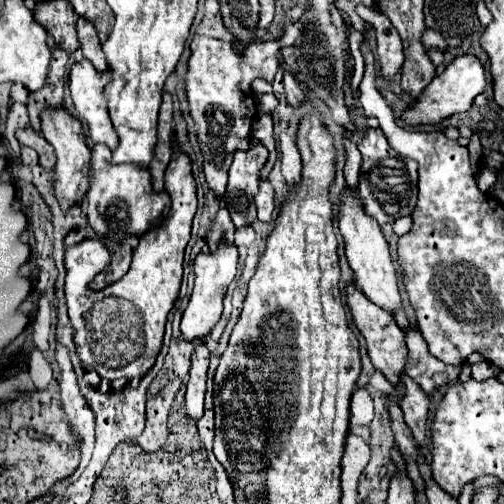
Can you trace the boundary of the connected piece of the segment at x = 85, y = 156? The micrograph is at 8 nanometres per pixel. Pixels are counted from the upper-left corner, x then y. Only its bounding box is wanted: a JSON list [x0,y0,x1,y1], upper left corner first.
[41,108,91,212]

